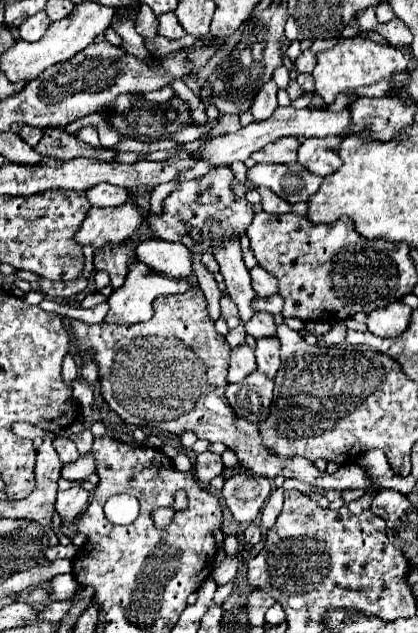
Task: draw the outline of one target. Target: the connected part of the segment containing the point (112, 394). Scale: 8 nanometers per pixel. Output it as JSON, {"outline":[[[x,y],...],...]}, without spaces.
{"outline":[[[191,288],[185,294],[161,296],[155,300],[153,308],[155,314],[149,322],[131,326],[107,322],[87,326],[79,320],[71,322],[79,356],[83,358],[89,350],[93,352],[93,362],[99,370],[101,396],[125,424],[139,428],[151,426],[175,436],[191,430],[201,440],[223,442],[235,452],[243,468],[267,478],[297,478],[325,490],[367,488],[371,484],[365,470],[357,464],[343,464],[335,474],[327,474],[319,472],[313,462],[307,462],[301,456],[285,460],[271,454],[259,438],[257,424],[249,424],[233,412],[225,398],[231,346],[225,336],[215,332],[213,320],[207,314],[205,296],[199,288]]]}

